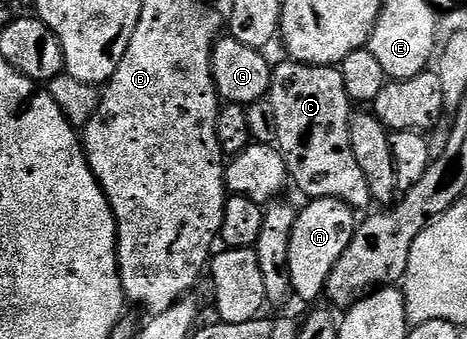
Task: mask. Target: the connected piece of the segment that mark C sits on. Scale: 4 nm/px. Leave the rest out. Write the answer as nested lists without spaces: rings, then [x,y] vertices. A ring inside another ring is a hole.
[[[284,59],[284,62],[282,62],[280,66],[277,64],[275,68],[273,68],[272,85],[268,88],[267,100],[271,101],[272,106],[274,107],[274,120],[278,123],[275,144],[278,146],[280,154],[284,156],[284,162],[288,168],[288,176],[291,184],[293,186],[296,184],[297,187],[305,193],[305,198],[308,199],[315,199],[317,197],[333,197],[339,201],[345,201],[347,205],[351,205],[353,210],[356,211],[361,211],[360,209],[366,208],[367,205],[371,206],[373,204],[373,200],[370,189],[367,186],[366,177],[363,175],[361,168],[358,167],[357,160],[354,159],[354,153],[350,147],[350,127],[354,109],[349,102],[348,92],[344,86],[344,80],[342,79],[339,68],[331,65],[303,65],[300,61]]]

